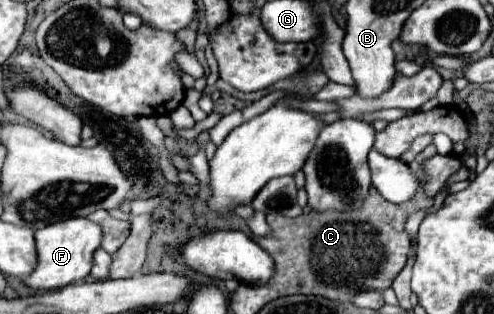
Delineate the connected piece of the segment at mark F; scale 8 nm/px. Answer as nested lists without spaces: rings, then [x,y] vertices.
[[[68,218],[66,222],[56,222],[46,228],[40,228],[34,234],[38,250],[38,266],[22,282],[32,290],[56,290],[72,282],[80,282],[90,274],[92,254],[100,246],[102,230],[86,218]]]

